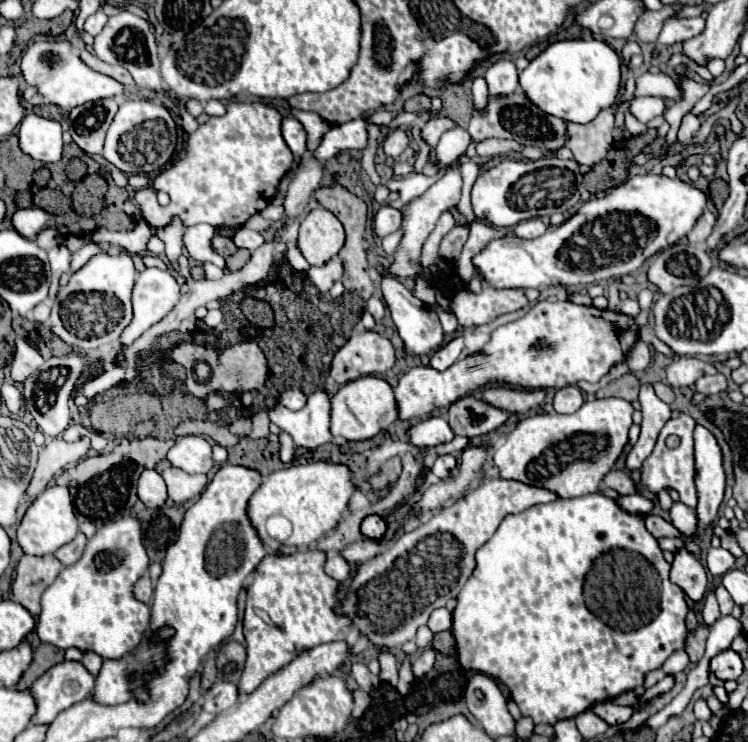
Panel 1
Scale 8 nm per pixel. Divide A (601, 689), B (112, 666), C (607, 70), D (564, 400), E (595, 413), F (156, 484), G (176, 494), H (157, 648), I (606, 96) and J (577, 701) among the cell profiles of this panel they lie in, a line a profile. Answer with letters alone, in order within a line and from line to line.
A J
B H
C I
D
E
F
G

